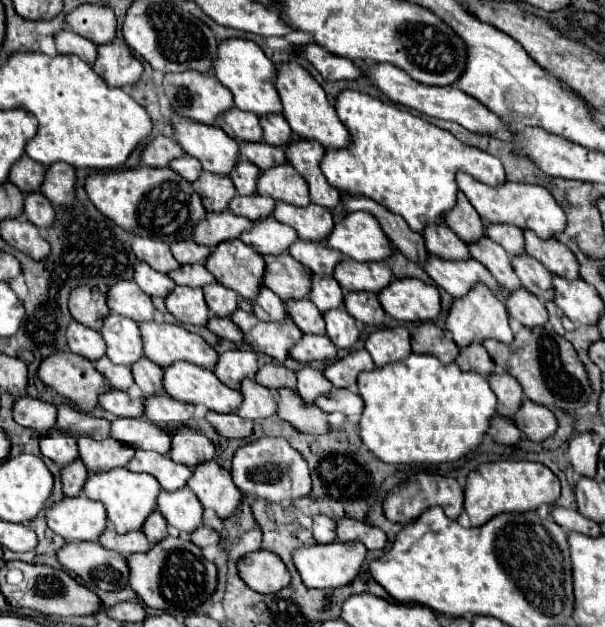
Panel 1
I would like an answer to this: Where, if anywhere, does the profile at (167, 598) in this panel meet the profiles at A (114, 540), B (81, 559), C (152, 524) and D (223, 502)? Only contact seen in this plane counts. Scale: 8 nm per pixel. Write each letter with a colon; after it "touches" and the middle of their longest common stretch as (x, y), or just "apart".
A: touches (140, 552)
B: touches (129, 571)
C: touches (160, 541)
D: apart

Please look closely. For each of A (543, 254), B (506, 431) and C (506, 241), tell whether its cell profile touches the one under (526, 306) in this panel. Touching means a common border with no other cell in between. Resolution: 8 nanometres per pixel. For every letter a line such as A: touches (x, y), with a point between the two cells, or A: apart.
A: apart
B: apart
C: apart

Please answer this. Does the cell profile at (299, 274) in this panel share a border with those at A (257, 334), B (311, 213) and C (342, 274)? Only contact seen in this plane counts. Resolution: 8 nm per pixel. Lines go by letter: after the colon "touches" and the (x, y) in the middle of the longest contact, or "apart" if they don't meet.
A: apart
B: apart
C: apart

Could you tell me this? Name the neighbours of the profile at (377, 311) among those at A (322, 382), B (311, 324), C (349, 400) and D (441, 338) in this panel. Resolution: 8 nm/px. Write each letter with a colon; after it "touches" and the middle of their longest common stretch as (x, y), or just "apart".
A: apart
B: apart
C: apart
D: apart

